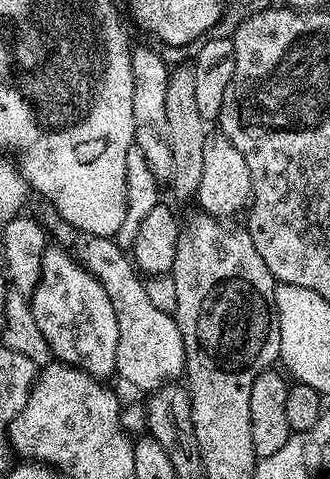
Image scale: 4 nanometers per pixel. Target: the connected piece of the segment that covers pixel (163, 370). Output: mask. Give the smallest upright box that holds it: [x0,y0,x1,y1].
[41,211,187,391]

